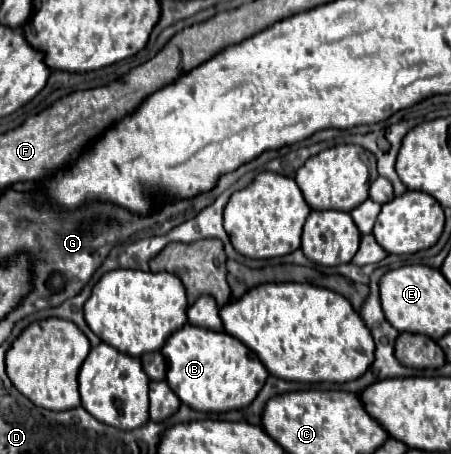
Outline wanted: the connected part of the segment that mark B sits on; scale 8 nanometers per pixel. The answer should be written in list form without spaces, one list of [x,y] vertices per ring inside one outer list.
[[[185,324],[173,332],[161,348],[161,354],[169,366],[169,388],[183,404],[201,412],[227,412],[249,406],[267,378],[265,366],[243,342],[227,332],[213,332],[193,324]]]

